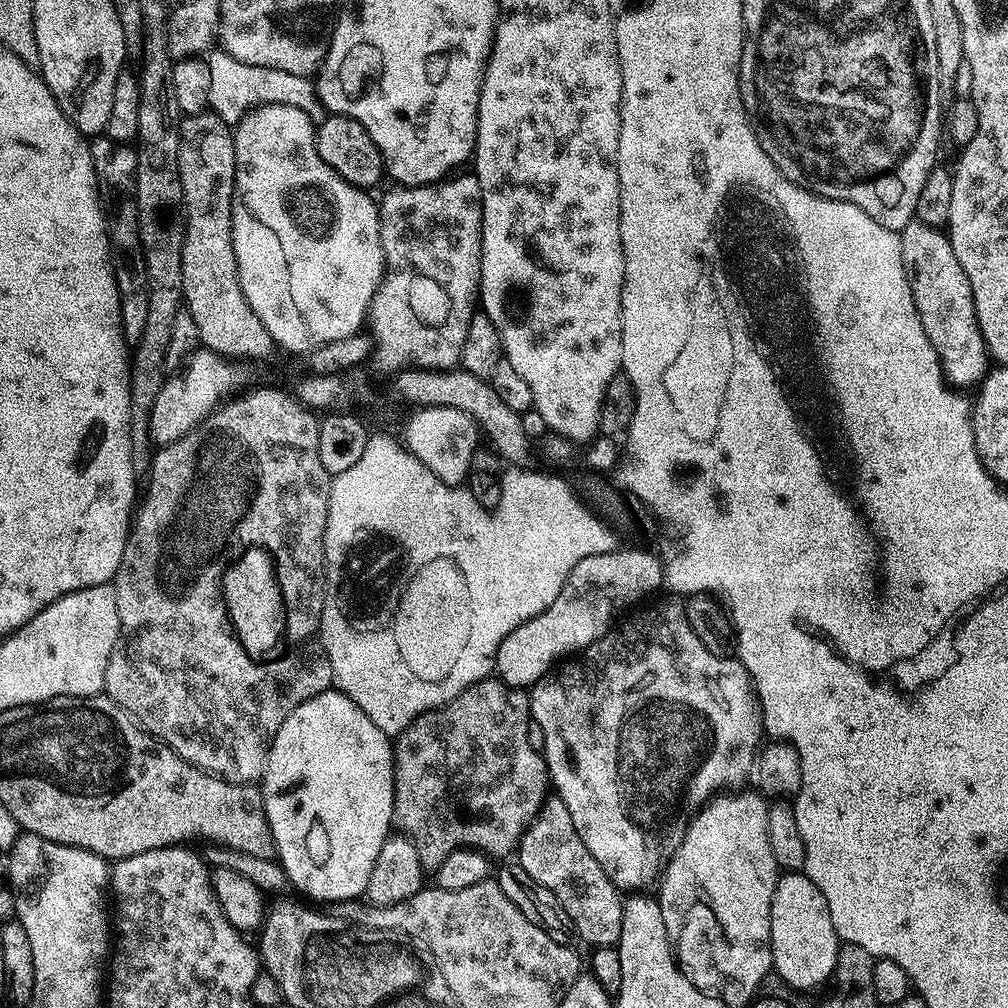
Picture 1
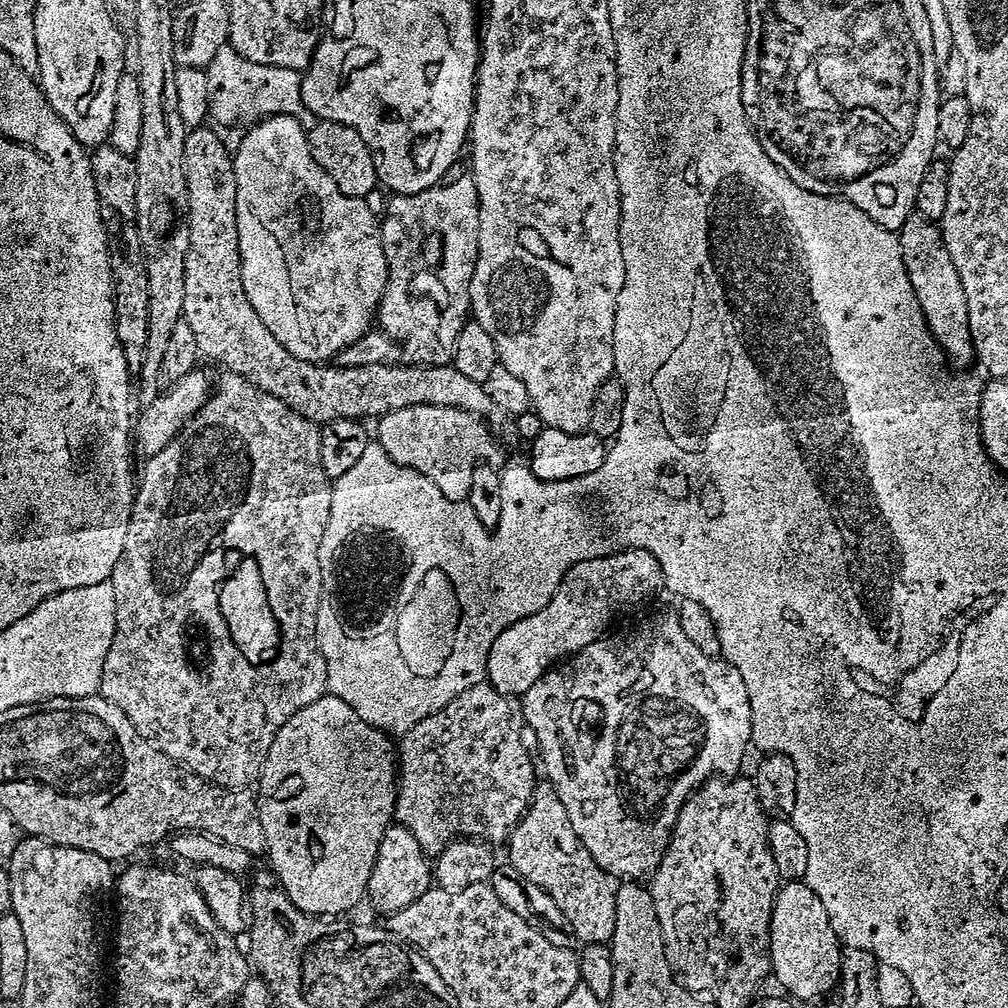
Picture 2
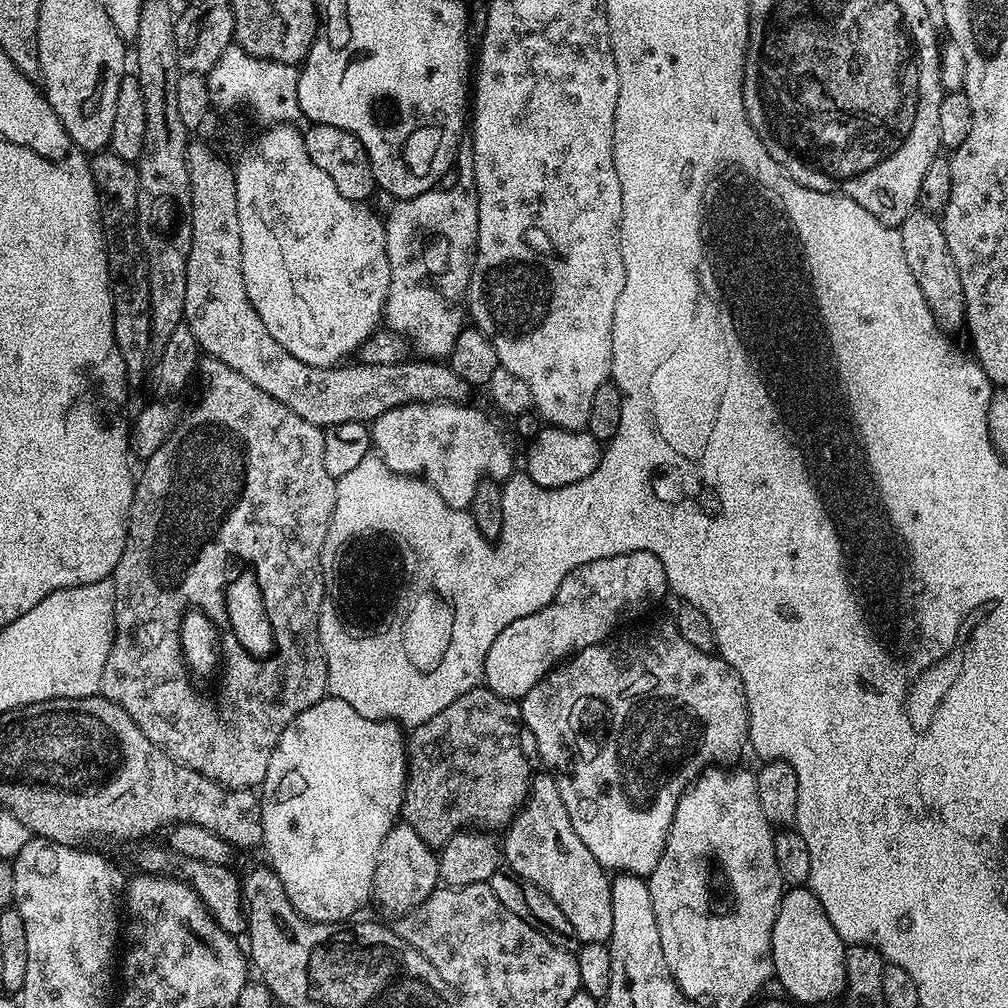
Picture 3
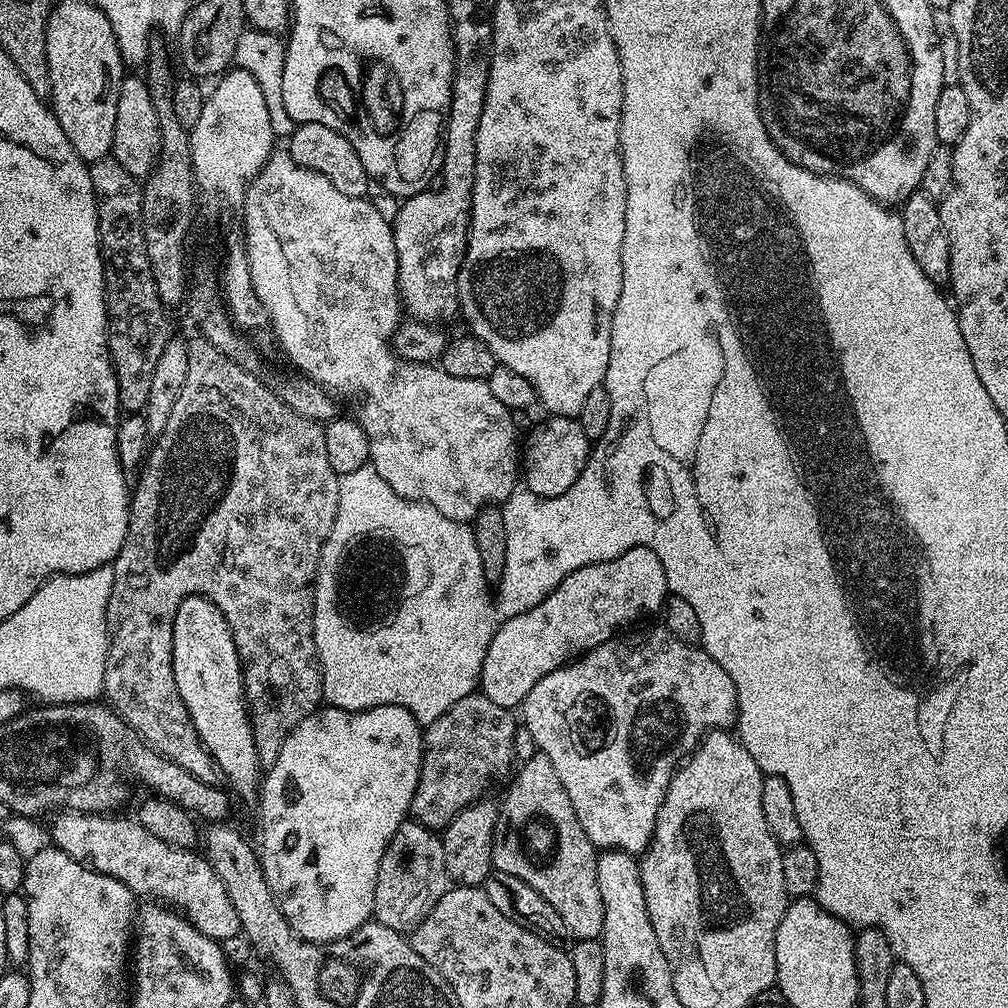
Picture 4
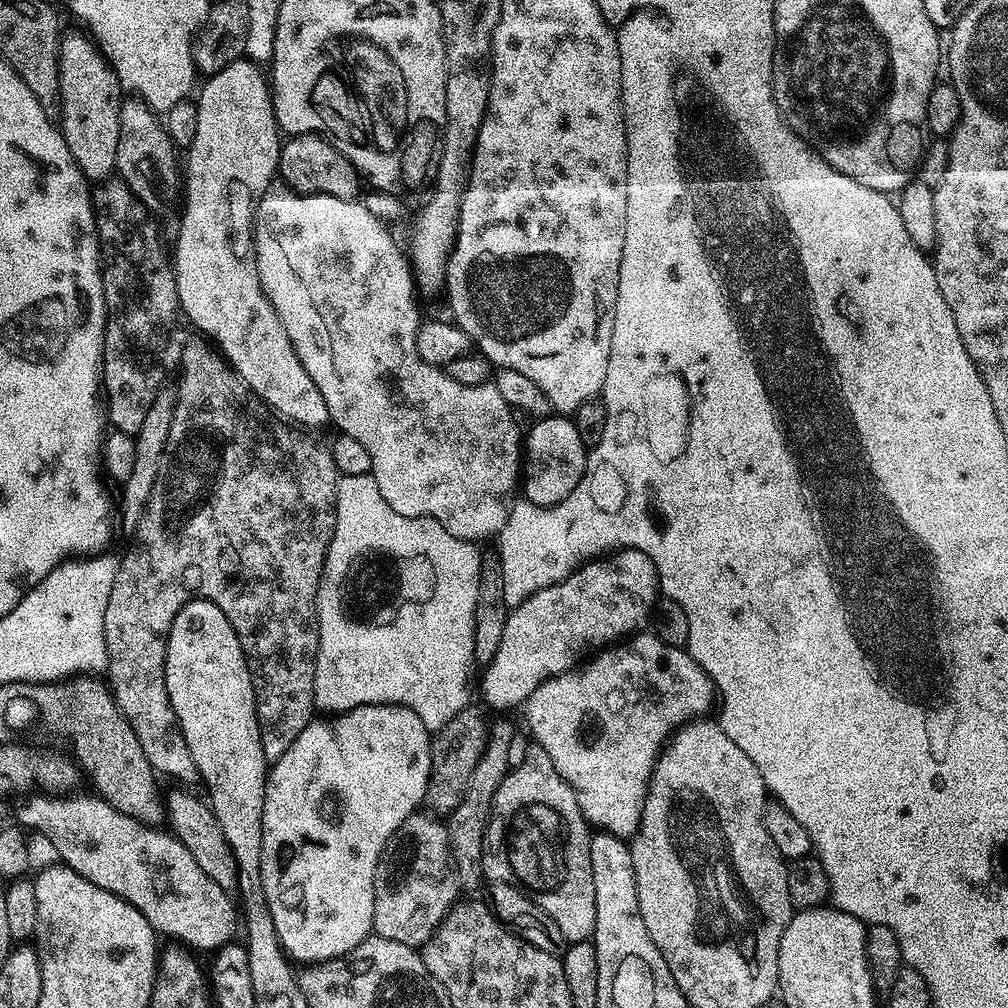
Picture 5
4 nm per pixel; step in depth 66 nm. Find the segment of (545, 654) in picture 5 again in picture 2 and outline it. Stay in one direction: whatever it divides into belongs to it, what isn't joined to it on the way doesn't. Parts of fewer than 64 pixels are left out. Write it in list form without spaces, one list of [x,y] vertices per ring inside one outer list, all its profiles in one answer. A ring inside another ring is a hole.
[[[649,554],[648,560],[652,560],[652,564],[640,564],[640,560],[636,560],[636,564],[624,564],[624,568],[608,568],[607,556],[586,558],[578,562],[580,568],[575,565],[564,575],[558,590],[550,598],[550,602],[542,606],[542,610],[506,626],[506,630],[498,634],[498,638],[490,646],[487,683],[507,696],[523,697],[524,692],[530,690],[530,686],[534,686],[534,682],[538,682],[538,678],[542,678],[549,668],[559,665],[565,658],[575,656],[586,646],[590,646],[590,642],[600,639],[613,627],[612,619],[619,612],[638,607],[643,600],[650,599],[656,591],[664,588],[664,571],[658,558]],[[584,596],[596,596],[596,600],[592,600],[596,608],[588,608],[588,600],[584,600]]]

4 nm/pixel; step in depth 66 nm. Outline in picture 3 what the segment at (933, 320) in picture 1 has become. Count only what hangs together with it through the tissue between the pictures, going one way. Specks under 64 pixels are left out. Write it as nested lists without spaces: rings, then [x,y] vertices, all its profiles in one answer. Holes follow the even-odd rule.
[[[914,210],[901,222],[898,231],[902,238],[902,254],[906,258],[906,266],[910,266],[910,274],[914,274],[914,282],[918,282],[922,298],[926,298],[941,329],[963,329],[966,321],[962,278],[958,278],[958,266],[954,266],[954,254],[950,254],[943,223],[933,213]]]

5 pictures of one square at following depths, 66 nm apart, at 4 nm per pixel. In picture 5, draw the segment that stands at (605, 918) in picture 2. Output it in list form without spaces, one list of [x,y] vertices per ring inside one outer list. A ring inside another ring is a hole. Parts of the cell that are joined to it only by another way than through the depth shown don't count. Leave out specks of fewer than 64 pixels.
[[[529,743],[525,761],[509,771],[494,794],[492,814],[488,817],[488,832],[484,835],[482,866],[485,877],[489,881],[506,882],[524,889],[534,903],[542,906],[542,910],[546,910],[546,914],[558,922],[558,930],[562,930],[562,938],[568,944],[591,940],[596,921],[594,870],[590,870],[592,837],[590,825],[578,806],[574,790],[565,782],[562,774],[554,770],[550,754],[546,754],[540,744]]]

